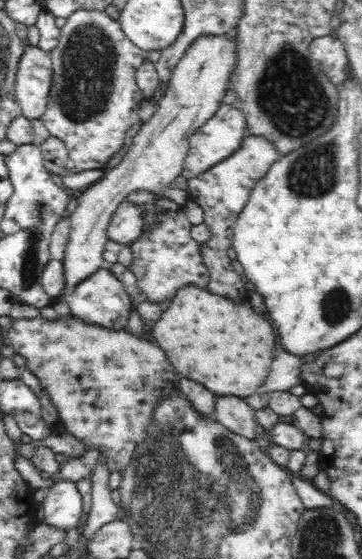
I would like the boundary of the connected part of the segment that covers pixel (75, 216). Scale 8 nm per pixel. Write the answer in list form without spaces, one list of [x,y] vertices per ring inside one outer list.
[[[231,33],[200,35],[186,47],[183,57],[172,71],[171,79],[165,83],[167,89],[155,98],[155,113],[142,122],[121,162],[114,168],[106,169],[100,180],[84,189],[69,212],[70,237],[62,261],[65,291],[57,299],[59,302],[67,302],[70,291],[104,266],[103,252],[109,240],[107,227],[118,205],[127,195],[143,190],[150,193],[154,200],[154,195],[161,195],[167,185],[173,183],[177,175],[181,175],[188,154],[188,139],[201,124],[215,115],[229,87],[229,75],[235,69],[235,61]]]

